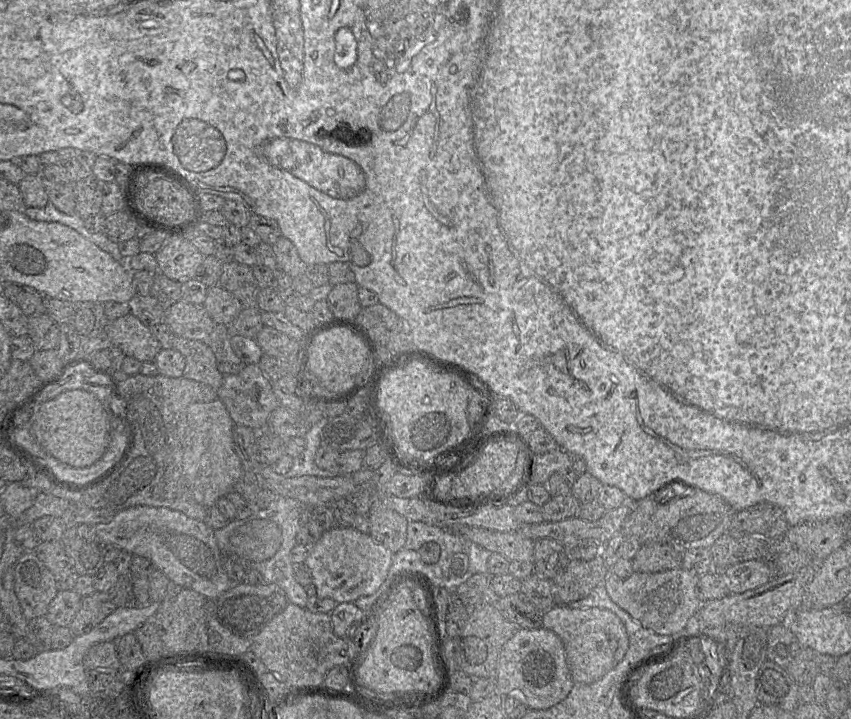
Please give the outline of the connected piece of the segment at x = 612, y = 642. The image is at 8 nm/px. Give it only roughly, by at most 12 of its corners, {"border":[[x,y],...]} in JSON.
{"border":[[554,605],[542,627],[563,642],[574,683],[598,681],[628,650],[608,609]]}

